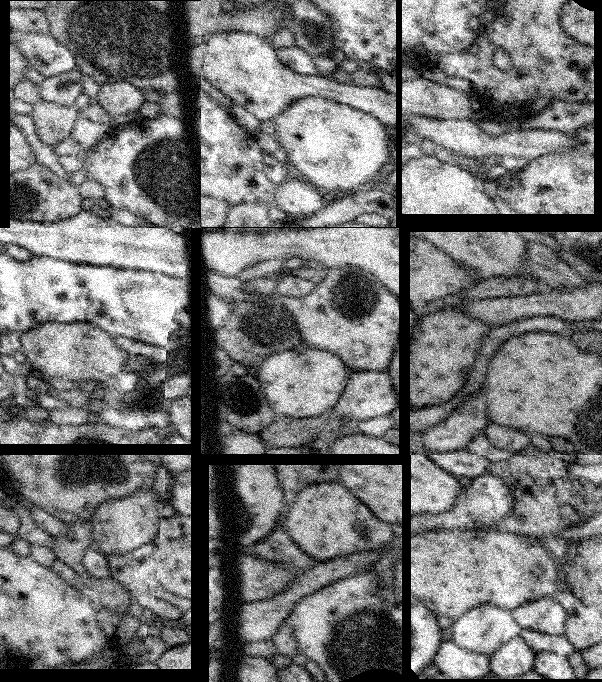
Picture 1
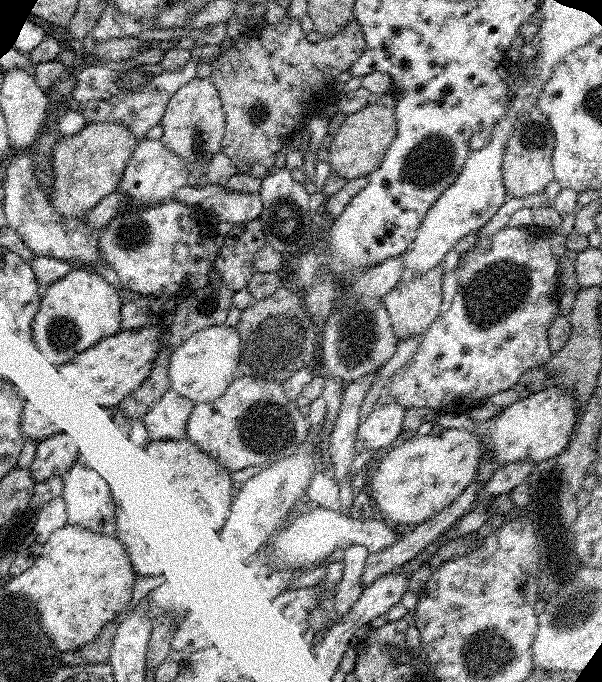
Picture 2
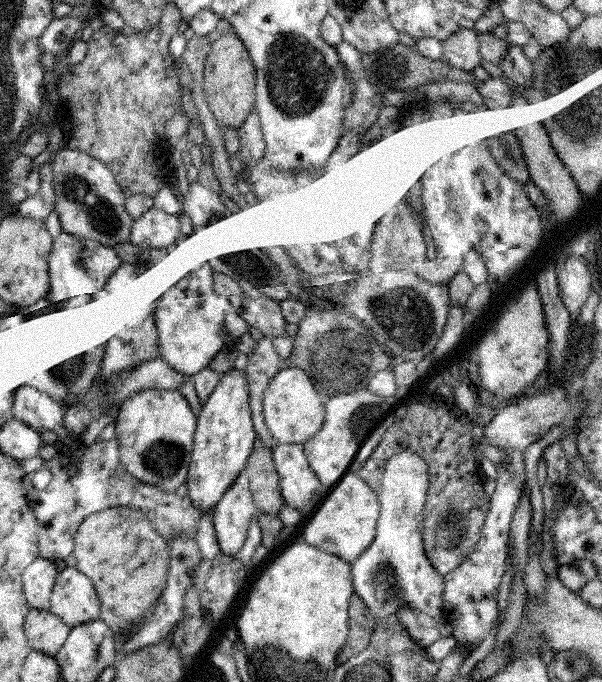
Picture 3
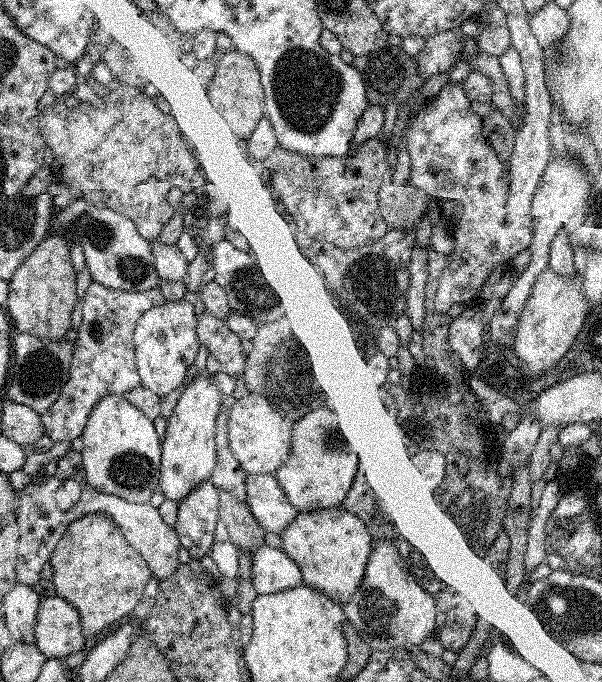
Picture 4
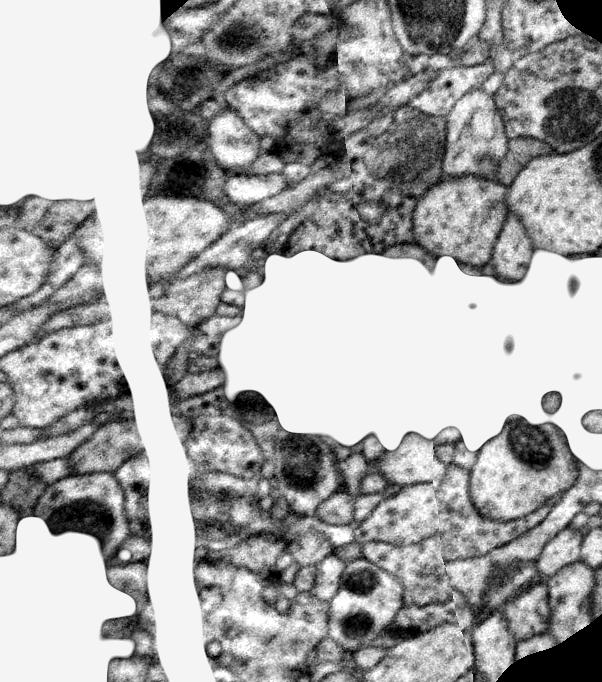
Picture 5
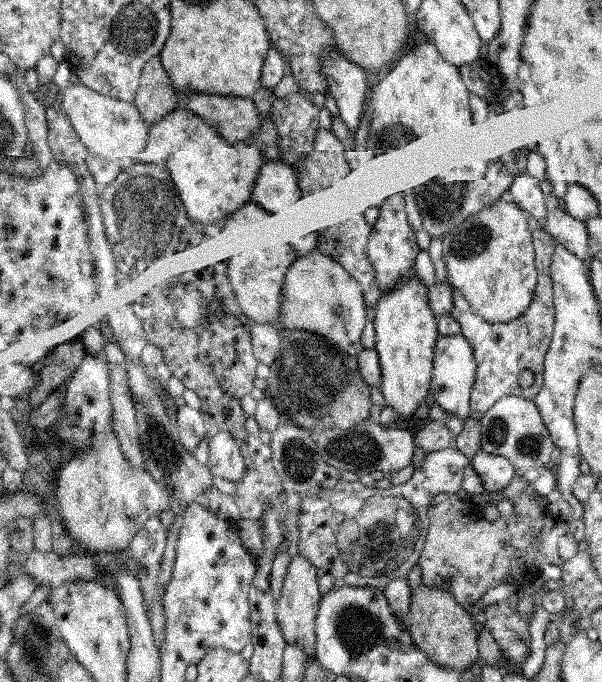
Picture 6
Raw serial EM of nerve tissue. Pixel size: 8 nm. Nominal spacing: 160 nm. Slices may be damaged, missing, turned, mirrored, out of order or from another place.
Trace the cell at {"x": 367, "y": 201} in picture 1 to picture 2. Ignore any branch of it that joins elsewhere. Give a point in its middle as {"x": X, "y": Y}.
{"x": 342, "y": 446}

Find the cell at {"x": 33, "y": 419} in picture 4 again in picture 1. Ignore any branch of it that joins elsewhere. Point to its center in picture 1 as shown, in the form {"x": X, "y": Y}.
{"x": 257, "y": 672}

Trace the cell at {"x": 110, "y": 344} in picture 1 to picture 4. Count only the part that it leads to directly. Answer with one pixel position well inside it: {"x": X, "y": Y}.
{"x": 237, "y": 95}

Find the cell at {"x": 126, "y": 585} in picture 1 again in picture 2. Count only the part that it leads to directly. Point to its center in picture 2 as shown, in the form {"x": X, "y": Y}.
{"x": 140, "y": 111}

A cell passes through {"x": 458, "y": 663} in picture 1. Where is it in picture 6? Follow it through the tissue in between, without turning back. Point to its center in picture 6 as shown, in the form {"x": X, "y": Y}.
{"x": 483, "y": 10}

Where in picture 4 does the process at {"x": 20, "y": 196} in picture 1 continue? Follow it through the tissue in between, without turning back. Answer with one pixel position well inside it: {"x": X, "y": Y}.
{"x": 342, "y": 10}

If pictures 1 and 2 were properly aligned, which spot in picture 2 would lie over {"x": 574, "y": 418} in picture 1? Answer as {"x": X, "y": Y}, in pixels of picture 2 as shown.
{"x": 37, "y": 591}

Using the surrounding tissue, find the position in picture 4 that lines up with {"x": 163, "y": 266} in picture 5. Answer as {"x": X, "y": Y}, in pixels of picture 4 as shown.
{"x": 535, "y": 273}

